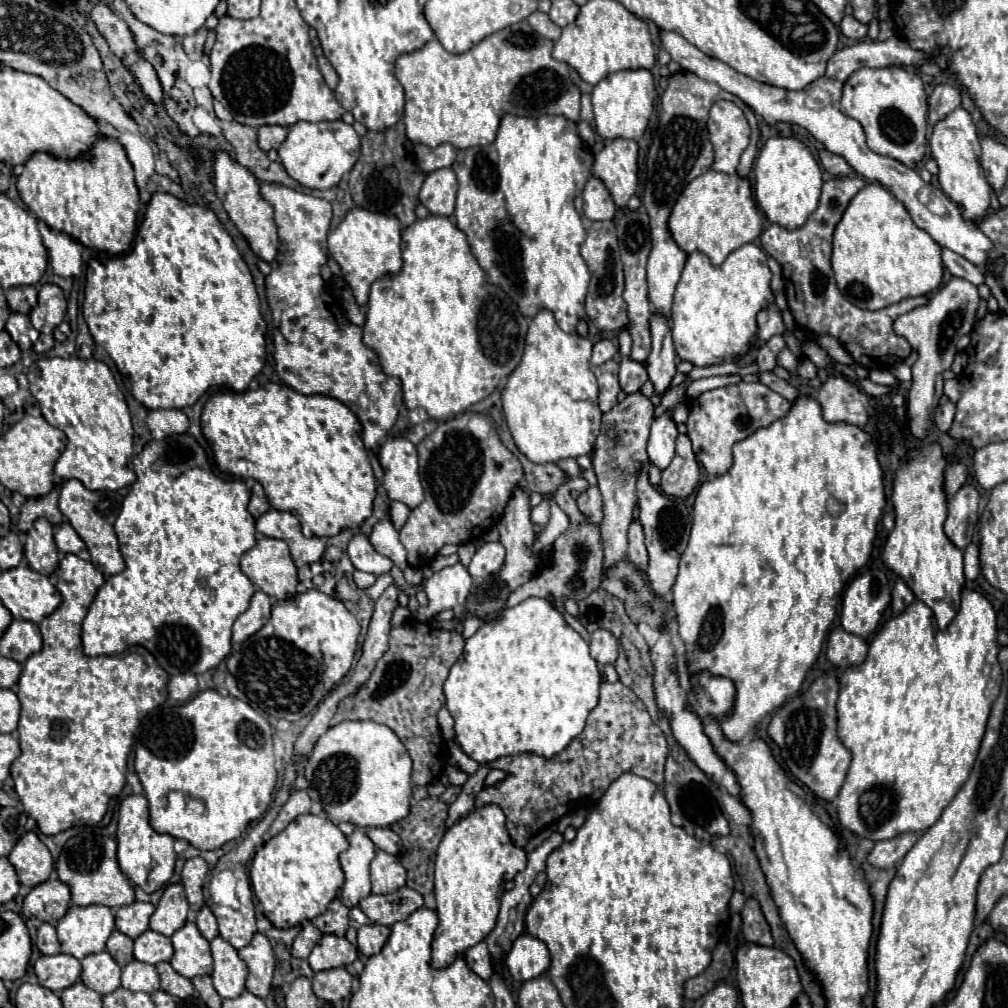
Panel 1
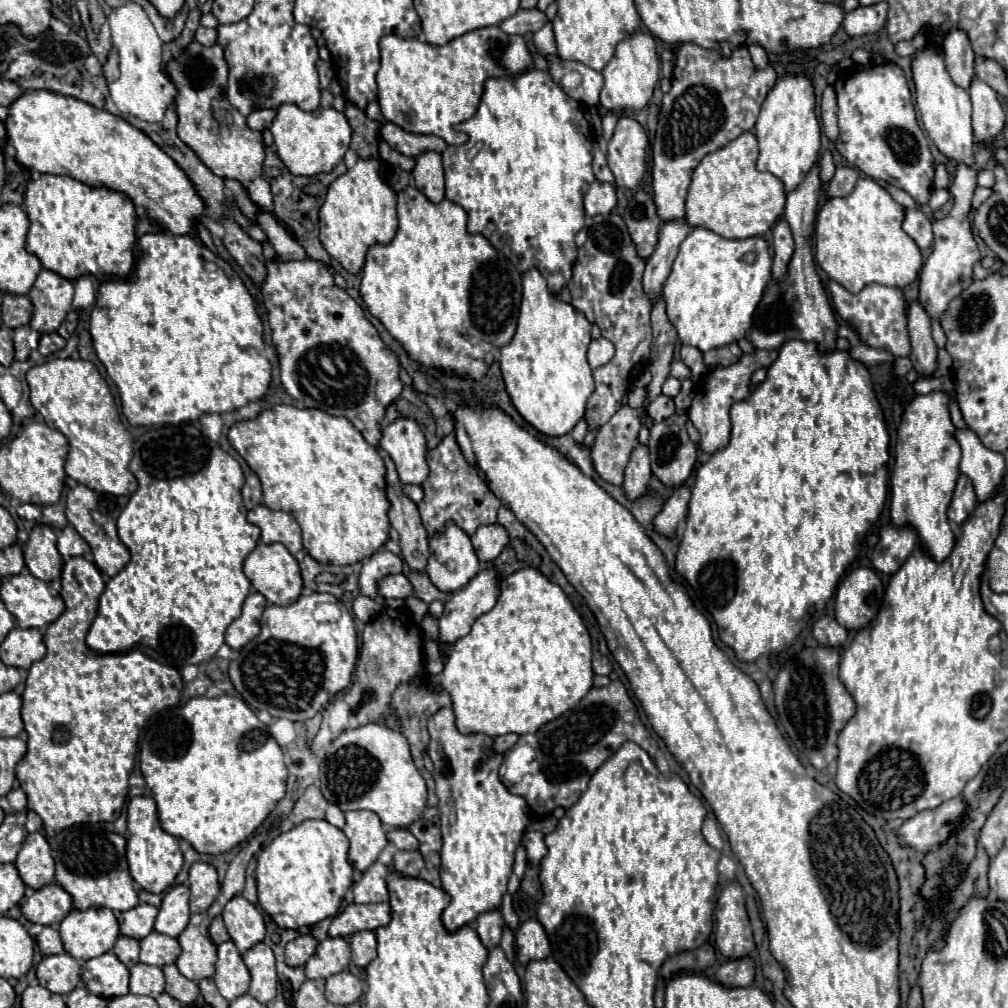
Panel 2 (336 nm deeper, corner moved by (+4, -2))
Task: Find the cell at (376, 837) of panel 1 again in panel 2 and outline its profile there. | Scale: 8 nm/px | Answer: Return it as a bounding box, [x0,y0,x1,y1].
[387,828,419,850]

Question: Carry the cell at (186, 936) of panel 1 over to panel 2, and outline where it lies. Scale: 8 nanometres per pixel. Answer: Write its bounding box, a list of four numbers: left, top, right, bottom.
[175,912,217,982]

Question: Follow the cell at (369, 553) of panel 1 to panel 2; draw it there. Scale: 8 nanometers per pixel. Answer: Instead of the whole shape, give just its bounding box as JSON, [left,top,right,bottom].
[377,574,413,598]

